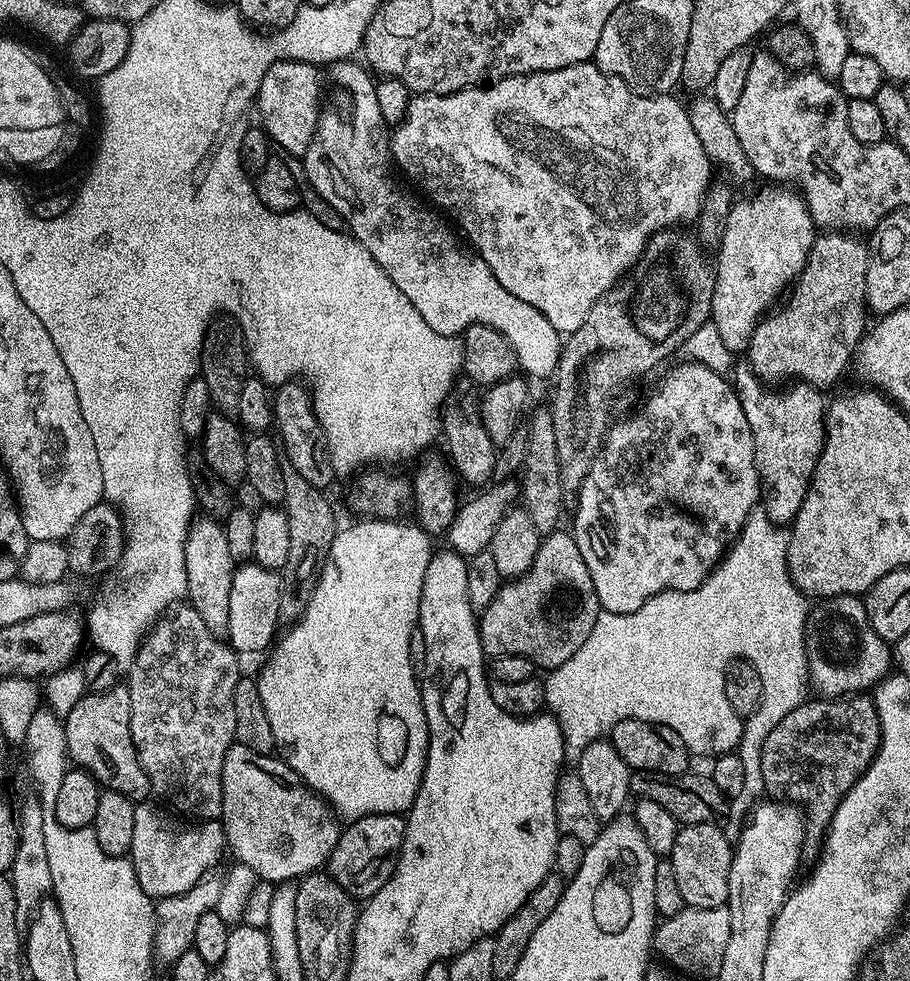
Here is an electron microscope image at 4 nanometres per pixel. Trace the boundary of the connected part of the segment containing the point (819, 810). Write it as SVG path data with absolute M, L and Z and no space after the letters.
M849 694L839 698L805 699L797 708L785 711L785 718L766 737L762 748L762 779L764 791L769 797L789 804L799 804L804 813L805 857L817 855L824 839L828 823L836 813L842 798L858 782L858 778L872 764L876 751L880 748L880 719L876 701L868 694Z

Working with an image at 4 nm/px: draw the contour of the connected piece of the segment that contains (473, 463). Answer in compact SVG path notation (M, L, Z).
M457 379L442 405L442 444L444 440L450 463L460 480L463 483L465 480L468 484L484 486L496 476L498 444L490 438L490 434L486 434L486 426L482 426L481 399L481 389L474 386L471 380Z

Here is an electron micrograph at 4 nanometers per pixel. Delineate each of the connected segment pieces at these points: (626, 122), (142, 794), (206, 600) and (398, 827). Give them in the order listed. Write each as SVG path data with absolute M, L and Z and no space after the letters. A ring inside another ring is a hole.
M592 62L553 72L534 72L531 76L507 76L505 80L497 80L487 86L464 88L460 92L416 94L402 122L391 129L392 159L395 167L399 171L401 168L429 196L429 201L436 200L435 207L441 213L449 212L456 219L455 227L461 233L468 232L469 242L476 247L473 248L475 255L481 256L486 266L490 266L494 278L498 278L498 282L502 282L514 298L522 298L522 302L546 314L546 322L550 322L554 330L567 334L578 330L586 314L590 314L594 302L620 283L636 259L644 253L653 234L683 225L680 224L683 220L692 222L697 219L704 193L714 176L714 165L702 150L702 142L698 142L694 126L690 126L687 107L683 103L680 105L674 97L672 94L641 94L626 81L605 74Z
M117 686L105 692L88 692L81 701L63 719L67 755L73 765L79 766L85 772L89 772L97 784L103 786L107 791L117 792L134 802L144 802L153 795L152 783L146 774L146 770L140 765L140 759L136 753L136 747L132 741L130 730L130 694L127 687Z
M204 514L193 519L188 528L188 541L184 547L184 569L186 570L187 603L202 614L202 622L213 634L224 638L228 634L230 618L230 582L238 564L230 558L230 545L226 542L224 525L219 519Z
M398 812L359 816L341 831L338 846L330 854L326 865L332 876L353 898L367 898L378 894L396 872L396 863L404 845L405 817Z

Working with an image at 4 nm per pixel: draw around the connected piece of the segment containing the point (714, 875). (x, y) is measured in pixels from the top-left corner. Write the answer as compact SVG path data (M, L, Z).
M715 823L685 824L674 842L674 850L670 857L674 866L674 878L678 878L678 890L682 890L682 898L689 908L722 908L728 903L728 879L734 848L725 836L725 829L716 827Z

